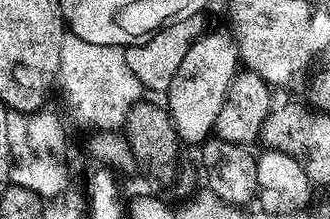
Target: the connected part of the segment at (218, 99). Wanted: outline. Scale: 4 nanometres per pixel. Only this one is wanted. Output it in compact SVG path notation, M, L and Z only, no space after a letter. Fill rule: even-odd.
M209 31L195 41L165 91L165 108L171 115L180 142L187 144L188 141L189 144L198 146L212 136L221 103L225 103L225 95L229 91L229 83L240 68L241 58L239 49L235 46L235 38L224 33Z

